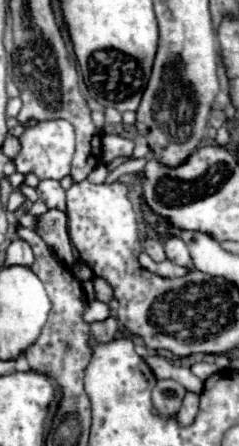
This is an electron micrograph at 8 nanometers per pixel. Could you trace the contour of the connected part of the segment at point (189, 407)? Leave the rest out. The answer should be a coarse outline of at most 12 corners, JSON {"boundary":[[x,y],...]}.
{"boundary":[[187,392],[177,420],[183,426],[191,424],[199,394]]}

